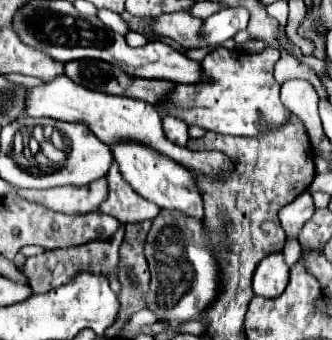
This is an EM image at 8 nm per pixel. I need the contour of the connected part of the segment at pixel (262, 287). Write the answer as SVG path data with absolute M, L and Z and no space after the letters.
M274 252L266 256L254 272L254 280L252 280L254 294L264 298L280 296L288 284L288 276L290 276L290 268L284 262L282 252Z

